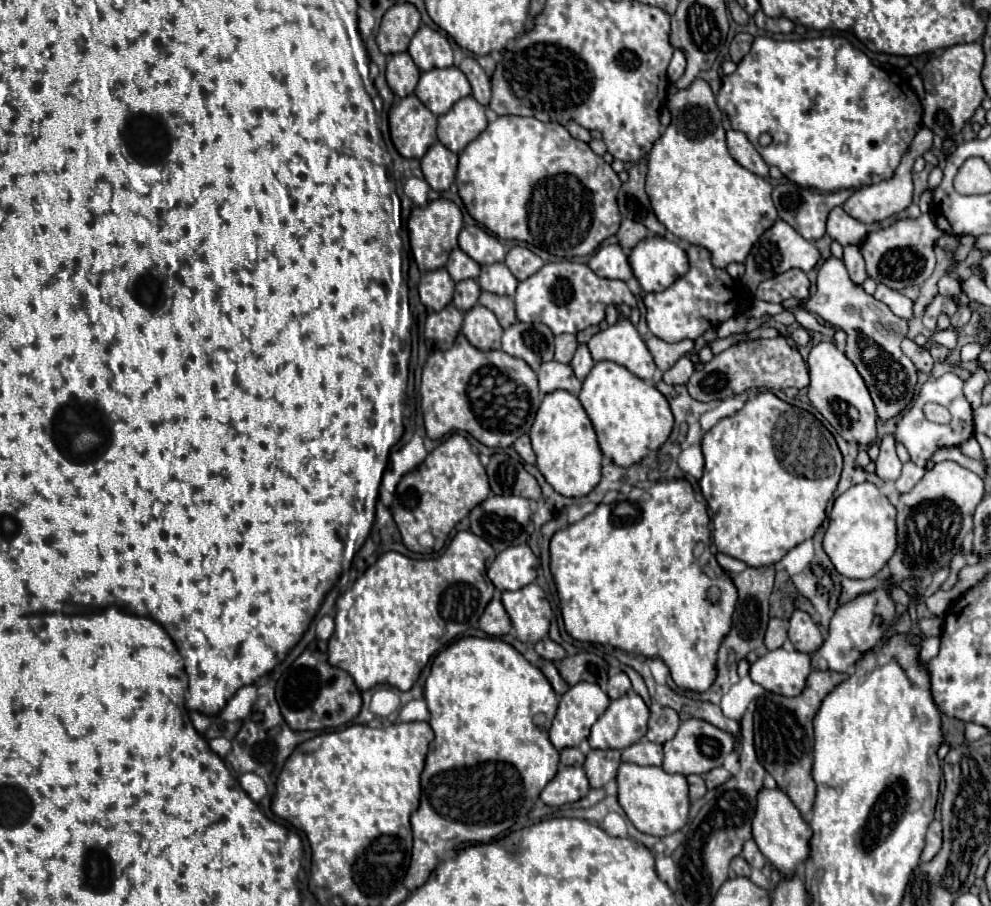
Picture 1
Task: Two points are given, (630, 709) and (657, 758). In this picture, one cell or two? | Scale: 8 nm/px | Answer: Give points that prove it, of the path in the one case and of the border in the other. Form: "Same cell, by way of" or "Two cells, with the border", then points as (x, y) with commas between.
Two cells, with the border (621, 751), (631, 746), (631, 744), (635, 744), (635, 742), (640, 742), (642, 739), (645, 738)

